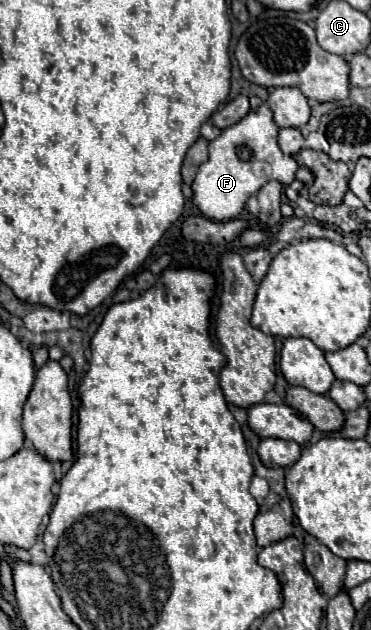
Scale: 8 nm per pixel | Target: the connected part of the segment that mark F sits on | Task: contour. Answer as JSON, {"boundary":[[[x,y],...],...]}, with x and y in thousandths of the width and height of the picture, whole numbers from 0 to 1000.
{"boundary":[[[706,165],[701,171],[674,175],[658,190],[604,203],[598,213],[566,225],[566,251],[539,260],[518,289],[523,324],[550,343],[593,352],[642,346],[663,317],[690,308],[722,286],[749,286],[765,295],[792,286],[803,260],[792,251],[760,244],[744,225],[749,206],[755,203],[739,194],[733,175]]]}

